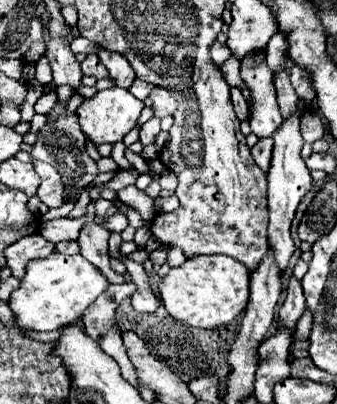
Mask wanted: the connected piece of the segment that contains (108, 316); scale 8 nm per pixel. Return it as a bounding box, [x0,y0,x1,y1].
[82,282,138,386]

